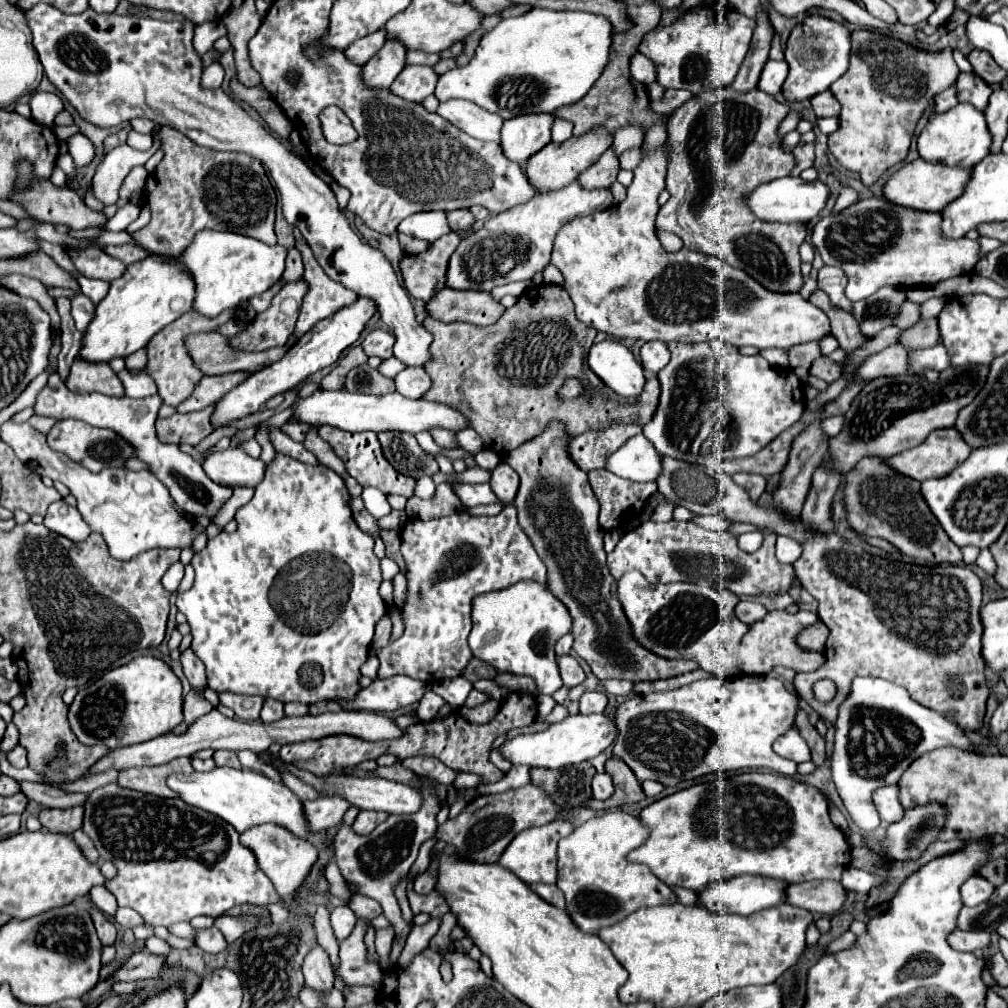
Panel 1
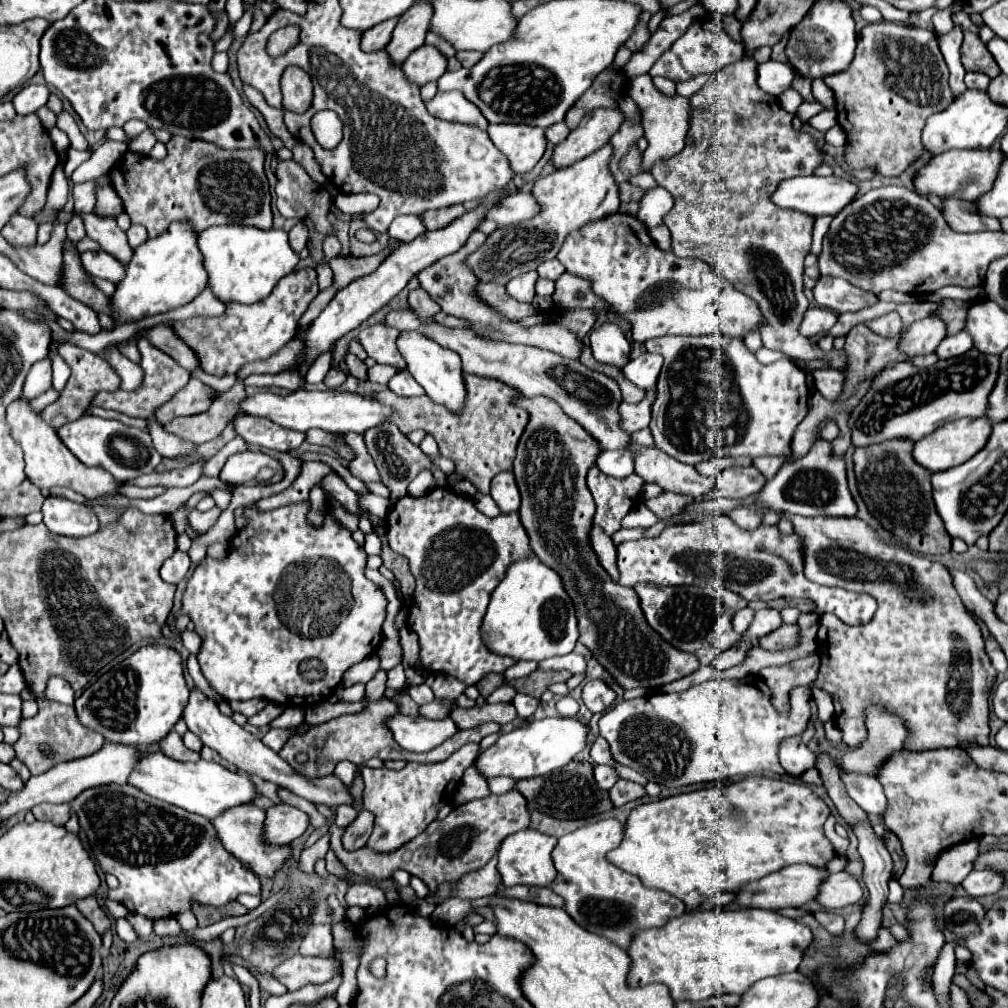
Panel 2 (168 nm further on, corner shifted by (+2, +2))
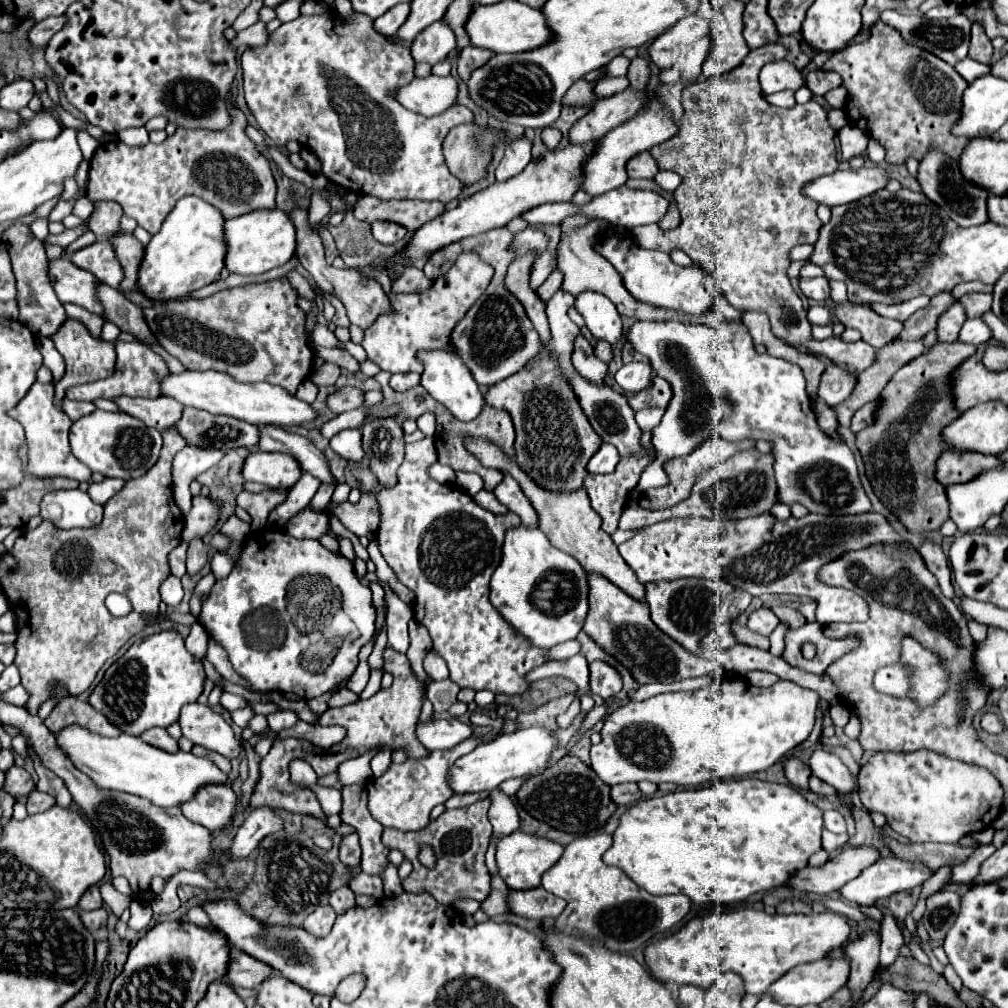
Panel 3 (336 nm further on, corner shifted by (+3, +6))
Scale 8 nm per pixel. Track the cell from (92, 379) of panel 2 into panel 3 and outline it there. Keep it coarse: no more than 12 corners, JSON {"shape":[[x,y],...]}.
{"shape":[[66,318],[52,334],[66,388],[112,376],[114,344],[94,338],[80,320]]}

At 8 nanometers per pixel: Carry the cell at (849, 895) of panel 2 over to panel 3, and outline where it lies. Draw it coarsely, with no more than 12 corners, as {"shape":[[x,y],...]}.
{"shape":[[888,856],[850,880],[840,894],[876,900],[924,884],[926,864]]}

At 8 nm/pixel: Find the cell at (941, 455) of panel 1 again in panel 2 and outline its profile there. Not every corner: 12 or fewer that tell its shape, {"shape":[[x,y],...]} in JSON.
{"shape":[[961,418],[915,442],[913,460],[929,472],[967,462],[991,424]]}

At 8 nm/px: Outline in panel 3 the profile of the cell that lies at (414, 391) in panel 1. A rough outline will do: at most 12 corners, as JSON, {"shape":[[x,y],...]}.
{"shape":[[394,374],[390,388],[406,392],[420,384],[420,374]]}

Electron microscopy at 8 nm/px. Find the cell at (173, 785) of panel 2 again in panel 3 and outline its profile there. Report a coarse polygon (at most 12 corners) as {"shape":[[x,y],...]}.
{"shape":[[78,724],[56,746],[98,788],[170,808],[228,776],[192,752]]}

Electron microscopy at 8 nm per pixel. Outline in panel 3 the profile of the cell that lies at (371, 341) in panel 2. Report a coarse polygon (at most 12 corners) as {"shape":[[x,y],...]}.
{"shape":[[462,252],[424,292],[388,295],[364,330],[382,370],[418,372],[450,334],[494,268]]}

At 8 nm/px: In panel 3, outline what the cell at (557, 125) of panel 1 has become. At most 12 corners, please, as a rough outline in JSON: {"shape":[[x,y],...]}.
{"shape":[[556,128],[542,130],[542,142],[554,150],[562,140]]}

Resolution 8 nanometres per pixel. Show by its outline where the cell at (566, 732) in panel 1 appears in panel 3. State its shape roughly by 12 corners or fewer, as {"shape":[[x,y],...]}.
{"shape":[[542,726],[478,744],[448,770],[454,794],[540,774],[556,748]]}

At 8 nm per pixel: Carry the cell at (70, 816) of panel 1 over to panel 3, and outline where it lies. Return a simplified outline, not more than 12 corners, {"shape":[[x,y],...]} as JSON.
{"shape":[[32,790],[26,802],[28,814],[38,814],[56,804],[50,794]]}

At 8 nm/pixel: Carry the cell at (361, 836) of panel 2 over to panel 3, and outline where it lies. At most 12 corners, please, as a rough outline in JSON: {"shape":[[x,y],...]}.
{"shape":[[358,834],[342,838],[340,862],[360,866]]}

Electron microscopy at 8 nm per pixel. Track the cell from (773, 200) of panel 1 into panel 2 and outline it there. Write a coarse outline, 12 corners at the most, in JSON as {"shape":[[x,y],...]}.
{"shape":[[837,176],[787,178],[773,204],[809,216],[839,214],[857,186]]}

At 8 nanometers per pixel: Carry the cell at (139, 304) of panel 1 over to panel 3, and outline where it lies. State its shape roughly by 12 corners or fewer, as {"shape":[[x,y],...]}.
{"shape":[[184,196],[152,236],[140,290],[170,300],[224,268],[224,216]]}

